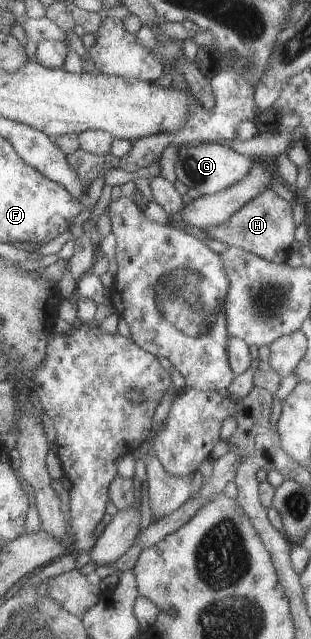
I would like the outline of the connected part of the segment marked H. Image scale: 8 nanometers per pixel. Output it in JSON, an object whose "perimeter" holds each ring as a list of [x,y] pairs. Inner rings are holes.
{"perimeter":[[[270,189],[255,196],[252,200],[242,204],[236,212],[228,216],[226,222],[218,226],[206,228],[207,236],[222,242],[228,247],[236,247],[256,256],[265,258],[267,261],[282,264],[291,252],[290,244],[294,240],[294,218],[292,218],[292,205],[280,198]]]}

